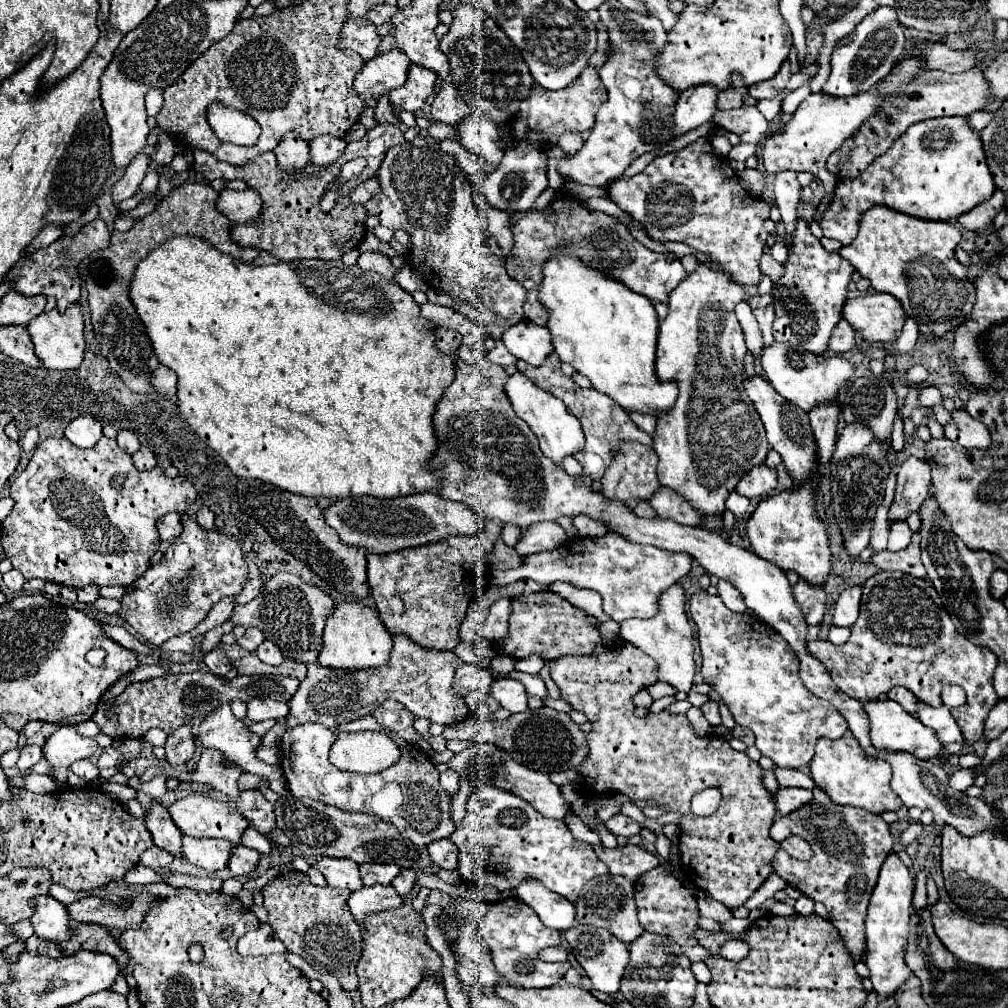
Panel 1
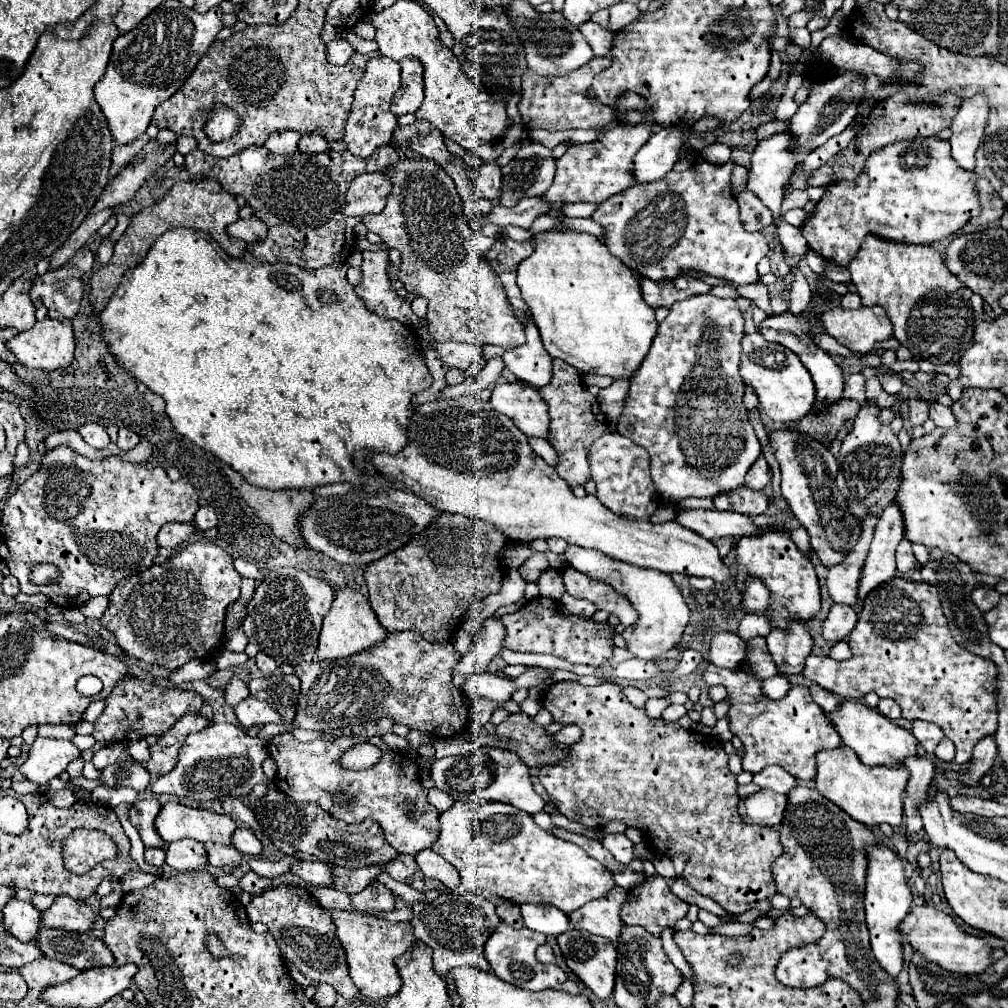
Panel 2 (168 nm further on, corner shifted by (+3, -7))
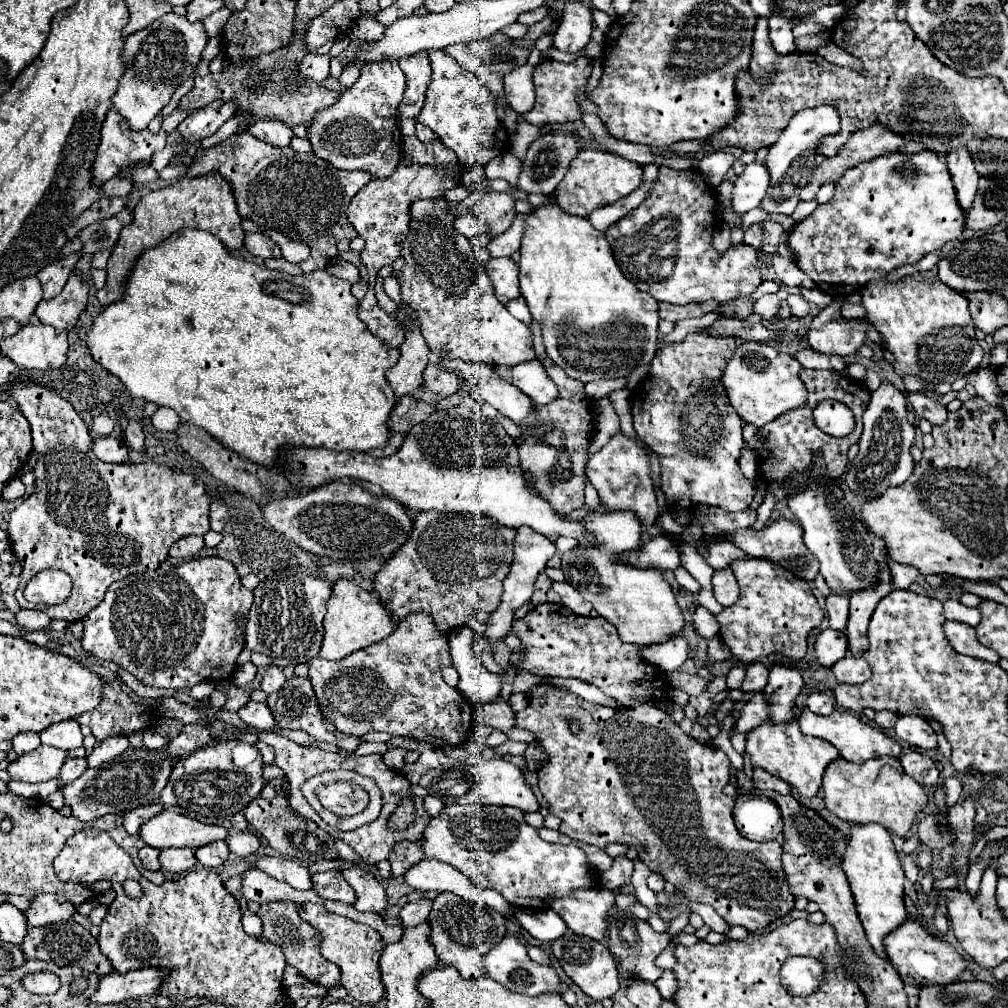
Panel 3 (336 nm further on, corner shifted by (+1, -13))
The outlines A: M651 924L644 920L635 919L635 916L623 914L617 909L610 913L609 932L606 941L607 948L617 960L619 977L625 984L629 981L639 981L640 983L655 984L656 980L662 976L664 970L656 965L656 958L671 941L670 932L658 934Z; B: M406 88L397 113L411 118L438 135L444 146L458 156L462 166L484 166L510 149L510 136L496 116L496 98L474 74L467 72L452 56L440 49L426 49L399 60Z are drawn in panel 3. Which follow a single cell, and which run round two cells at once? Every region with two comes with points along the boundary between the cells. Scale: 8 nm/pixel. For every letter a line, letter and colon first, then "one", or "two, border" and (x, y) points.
A: one
B: two, border (426, 51), (430, 63), (431, 76), (429, 86), (425, 92), (423, 105), (414, 120)

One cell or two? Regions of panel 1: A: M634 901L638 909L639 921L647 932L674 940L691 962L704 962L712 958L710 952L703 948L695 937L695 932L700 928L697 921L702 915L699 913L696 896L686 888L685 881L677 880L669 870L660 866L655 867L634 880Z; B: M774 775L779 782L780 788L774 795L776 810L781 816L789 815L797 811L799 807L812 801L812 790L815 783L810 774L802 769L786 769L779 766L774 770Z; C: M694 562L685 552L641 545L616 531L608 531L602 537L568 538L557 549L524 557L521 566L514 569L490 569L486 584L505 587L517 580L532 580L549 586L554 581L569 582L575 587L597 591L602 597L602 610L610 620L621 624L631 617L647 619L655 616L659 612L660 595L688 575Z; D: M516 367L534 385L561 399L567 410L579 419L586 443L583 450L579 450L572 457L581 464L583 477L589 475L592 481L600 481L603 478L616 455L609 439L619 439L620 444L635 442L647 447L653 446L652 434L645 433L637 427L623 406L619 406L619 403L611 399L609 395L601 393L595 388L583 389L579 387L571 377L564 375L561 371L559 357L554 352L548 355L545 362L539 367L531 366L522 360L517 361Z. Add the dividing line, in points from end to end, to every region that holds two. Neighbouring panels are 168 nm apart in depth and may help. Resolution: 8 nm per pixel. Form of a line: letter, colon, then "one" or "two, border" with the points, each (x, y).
A: one
B: two, border (780, 787), (791, 786), (804, 789), (809, 788), (811, 790)
C: one
D: one

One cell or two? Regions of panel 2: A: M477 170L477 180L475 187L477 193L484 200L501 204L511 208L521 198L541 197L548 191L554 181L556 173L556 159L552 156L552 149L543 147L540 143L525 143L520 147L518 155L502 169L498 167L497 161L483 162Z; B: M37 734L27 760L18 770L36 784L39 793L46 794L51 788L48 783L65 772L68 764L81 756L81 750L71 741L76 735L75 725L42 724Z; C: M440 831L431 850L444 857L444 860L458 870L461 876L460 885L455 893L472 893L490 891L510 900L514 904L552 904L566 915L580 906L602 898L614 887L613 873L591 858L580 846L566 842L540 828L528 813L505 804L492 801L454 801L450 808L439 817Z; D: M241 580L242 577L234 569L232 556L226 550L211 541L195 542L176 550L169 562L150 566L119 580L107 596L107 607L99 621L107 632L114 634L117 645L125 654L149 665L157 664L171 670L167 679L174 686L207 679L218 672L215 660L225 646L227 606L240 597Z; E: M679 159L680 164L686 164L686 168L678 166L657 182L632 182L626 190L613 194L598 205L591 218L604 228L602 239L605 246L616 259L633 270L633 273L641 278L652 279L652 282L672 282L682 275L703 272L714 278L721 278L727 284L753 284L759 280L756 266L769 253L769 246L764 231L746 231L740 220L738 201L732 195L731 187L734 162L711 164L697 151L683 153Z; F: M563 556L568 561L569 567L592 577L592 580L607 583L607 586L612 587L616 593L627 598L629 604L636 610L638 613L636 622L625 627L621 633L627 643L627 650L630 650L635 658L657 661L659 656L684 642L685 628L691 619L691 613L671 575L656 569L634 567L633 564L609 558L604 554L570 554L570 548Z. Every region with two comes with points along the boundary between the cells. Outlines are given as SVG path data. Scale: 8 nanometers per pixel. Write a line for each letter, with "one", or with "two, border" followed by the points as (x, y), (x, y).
A: two, border (501, 169), (502, 184), (497, 202)
B: two, border (39, 737), (68, 739), (70, 741)
C: one
D: two, border (214, 661), (190, 659), (171, 671)
E: one
F: one

